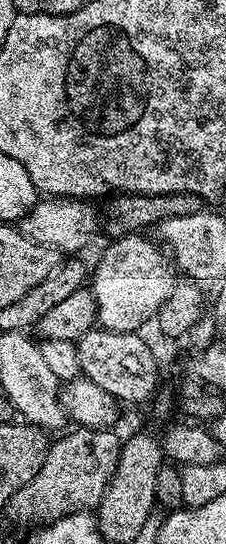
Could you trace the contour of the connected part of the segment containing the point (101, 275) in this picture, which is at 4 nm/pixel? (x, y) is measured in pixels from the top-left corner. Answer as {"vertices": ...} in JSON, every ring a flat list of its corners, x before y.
{"vertices":[[141,232,115,237,109,243,111,245,103,251,98,266,95,269,93,266,92,269,92,292,94,305,98,308,97,324,113,333,138,333,141,325,149,317,150,320,157,318,158,308,162,306,164,299,168,299,168,295,172,295,176,287,176,280,174,281,176,269,171,258,164,252,163,246,158,243,153,245]]}

